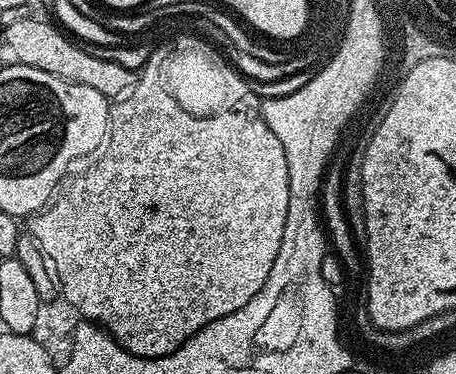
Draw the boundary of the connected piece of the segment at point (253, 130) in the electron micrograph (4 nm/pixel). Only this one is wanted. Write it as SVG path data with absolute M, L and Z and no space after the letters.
M177 36L159 45L146 58L145 65L139 68L137 84L132 92L110 107L105 157L82 176L75 177L73 181L70 179L64 185L65 193L63 188L52 203L28 221L29 228L27 224L28 235L35 238L51 265L53 275L57 277L60 295L77 311L78 317L100 324L117 341L129 344L133 352L173 352L203 326L235 310L243 310L243 306L247 306L247 302L263 290L271 274L275 254L279 254L279 242L283 242L289 197L287 154L283 154L283 142L271 134L271 126L267 126L263 118L262 97L256 96L249 85L252 83L226 57L225 60L207 41L197 36Z

